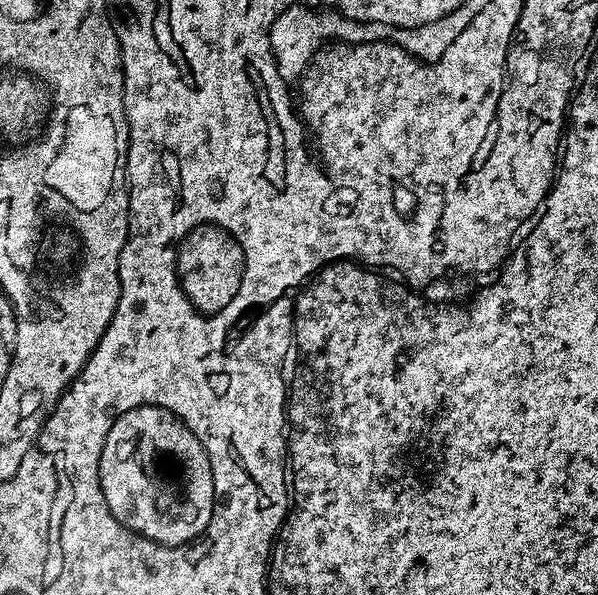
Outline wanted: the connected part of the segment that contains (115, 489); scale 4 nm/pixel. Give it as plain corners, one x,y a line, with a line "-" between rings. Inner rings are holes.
142,404
133,406
129,412
121,412
116,419
108,425
108,433
102,438
99,445
98,455
100,458
100,485
102,486
102,494
106,498
106,506
108,513
112,518
120,524
120,527
129,533
137,536
145,536
146,539
152,540
156,544
164,544
168,548
177,548
179,544
193,543
197,538
204,535
202,526
207,526
212,517
214,510
214,502
216,495
214,494
214,474
210,466
210,458
206,454
206,450
202,446
202,442
198,442
198,438
188,429
187,423
181,420
179,415
170,410
166,410
159,404
-
156,450
170,450
174,454
178,454
186,466
188,466
188,474
190,474
190,502
194,504
194,514
190,512
190,520
166,520
168,514
160,512
154,514
154,478
150,474
150,464
156,456

